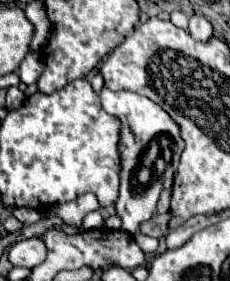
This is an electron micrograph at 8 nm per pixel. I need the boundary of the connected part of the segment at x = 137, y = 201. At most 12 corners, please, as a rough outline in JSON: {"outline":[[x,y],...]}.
{"outline":[[130,90],[100,92],[132,136],[120,152],[122,230],[156,212],[184,140],[168,114]]}

